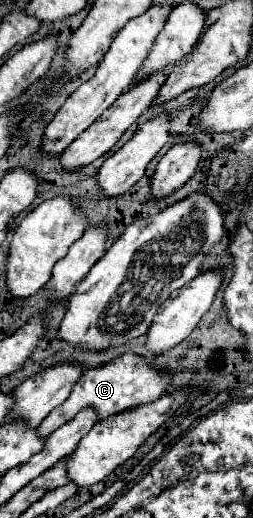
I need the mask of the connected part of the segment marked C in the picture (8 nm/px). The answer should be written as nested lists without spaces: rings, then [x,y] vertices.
[[[124,354],[114,358],[110,364],[100,366],[100,368],[90,368],[86,370],[80,380],[76,382],[76,386],[72,388],[68,400],[64,404],[60,404],[58,408],[54,408],[44,420],[42,424],[36,428],[36,434],[40,438],[50,436],[56,428],[60,428],[62,424],[70,422],[80,410],[84,408],[92,408],[96,412],[96,420],[104,420],[108,416],[132,410],[136,406],[142,404],[150,404],[154,400],[158,400],[164,394],[166,384],[170,382],[170,374],[168,372],[158,372],[154,368],[150,368],[144,358],[136,356],[136,354]]]

